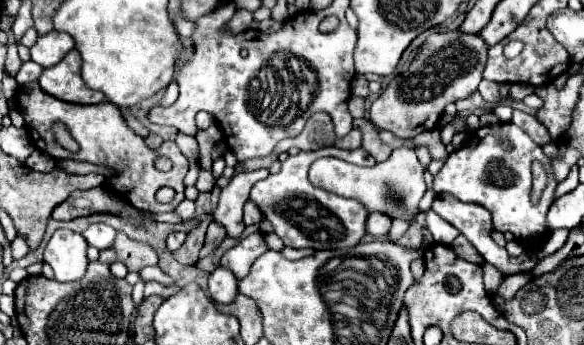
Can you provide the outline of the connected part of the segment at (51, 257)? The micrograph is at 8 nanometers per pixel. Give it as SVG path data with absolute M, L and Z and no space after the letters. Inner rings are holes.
M61 228L55 230L45 248L45 262L53 268L59 282L75 282L87 272L87 248L89 244L81 234Z

